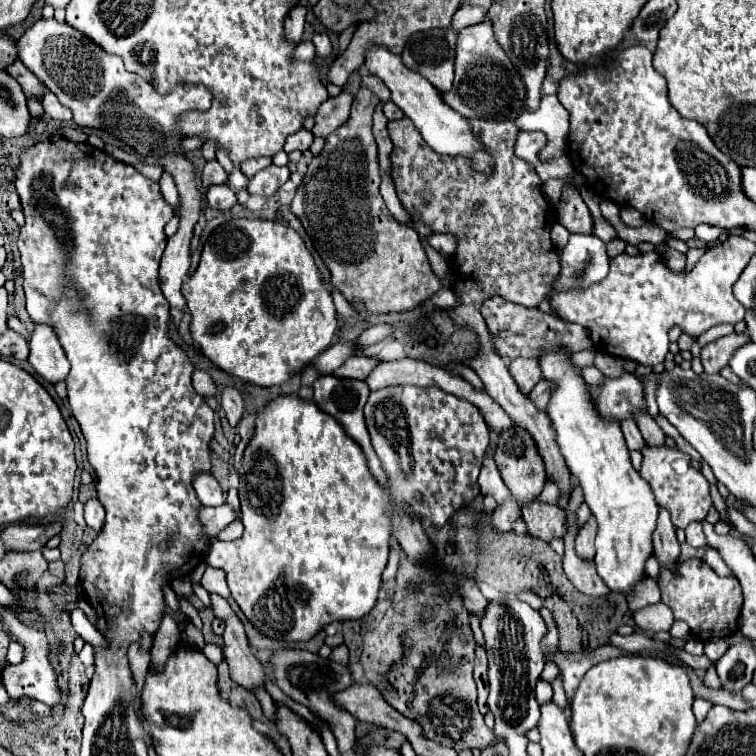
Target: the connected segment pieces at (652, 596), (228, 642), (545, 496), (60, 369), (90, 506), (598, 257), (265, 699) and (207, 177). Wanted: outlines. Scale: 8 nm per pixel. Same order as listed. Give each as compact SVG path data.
M644 576L632 590L632 594L626 596L628 606L632 612L646 608L650 604L658 604L660 602L660 588L656 584L656 580L652 576Z
M211 593L211 608L216 618L224 620L224 656L230 666L230 676L236 684L252 690L264 684L264 668L248 646L244 624L238 620L228 601Z
M546 482L546 486L544 486L544 490L542 490L542 494L540 494L540 498L538 498L538 500L548 502L548 504L554 504L554 502L556 502L556 498L558 498L558 494L560 494L560 490L556 488L556 484Z
M36 324L30 340L30 356L32 368L48 382L56 384L64 380L70 372L70 362L56 338L56 332L48 324Z
M92 498L92 500L86 502L86 506L84 506L84 518L86 518L86 524L90 528L94 528L96 532L104 526L104 514L106 514L104 506L100 506L98 498Z
M572 234L560 256L560 274L552 282L552 292L586 290L600 282L610 270L606 244L590 234Z
M264 688L253 690L256 698L260 702L264 715L271 721L276 720L276 704L270 694Z
M212 160L212 162L206 162L204 170L202 170L202 186L212 186L212 184L224 184L226 182L226 172L224 168Z

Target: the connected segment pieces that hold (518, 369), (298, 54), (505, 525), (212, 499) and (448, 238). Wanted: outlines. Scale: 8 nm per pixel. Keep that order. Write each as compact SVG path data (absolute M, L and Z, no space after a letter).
M516 358L508 370L510 370L512 378L516 380L516 384L520 386L520 392L524 392L524 394L528 394L542 378L536 358Z
M301 41L294 50L294 60L312 61L315 57L315 47L312 41Z
M508 498L508 502L504 502L502 506L498 506L492 514L492 526L498 532L508 532L512 522L520 516L520 504L514 498Z
M196 474L194 478L194 490L198 494L198 500L204 506L220 506L224 504L222 490L212 474Z
M430 234L426 236L426 242L444 256L452 256L456 252L456 238L452 234Z

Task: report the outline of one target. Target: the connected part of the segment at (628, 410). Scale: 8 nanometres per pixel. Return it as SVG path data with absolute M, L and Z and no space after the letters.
M634 376L620 378L604 377L599 387L589 386L592 398L596 398L596 406L600 406L600 414L616 420L632 418L632 410L646 408L644 404L636 404L644 398L642 384L634 382Z

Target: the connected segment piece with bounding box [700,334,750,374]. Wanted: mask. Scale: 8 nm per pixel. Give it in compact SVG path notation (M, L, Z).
M728 334L728 336L722 336L722 338L718 338L718 340L710 342L710 344L706 344L706 346L702 348L702 354L700 354L704 372L708 372L708 374L720 372L720 370L728 364L732 352L734 352L738 346L746 344L748 340L750 340L750 338L748 338L746 334Z

